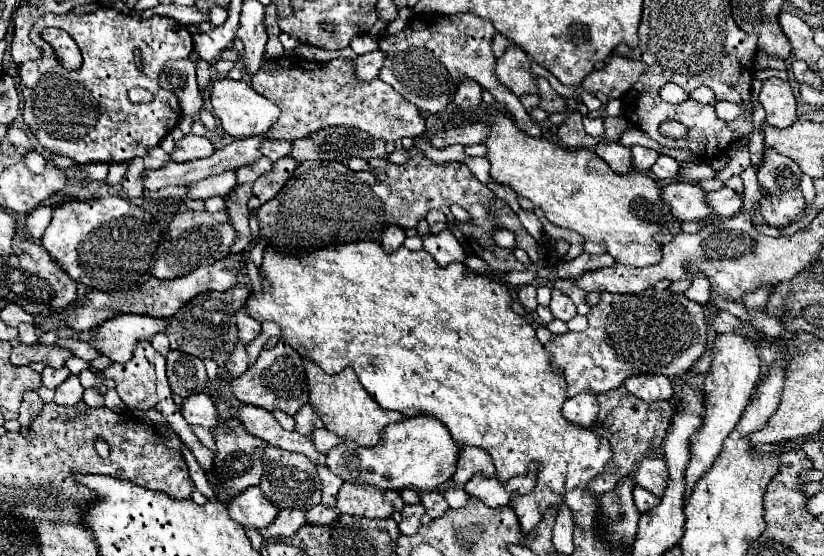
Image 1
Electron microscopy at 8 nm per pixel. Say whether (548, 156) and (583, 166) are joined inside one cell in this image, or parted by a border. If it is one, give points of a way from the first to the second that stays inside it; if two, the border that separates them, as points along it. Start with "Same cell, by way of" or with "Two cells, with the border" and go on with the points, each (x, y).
Same cell, by way of (578, 171)

